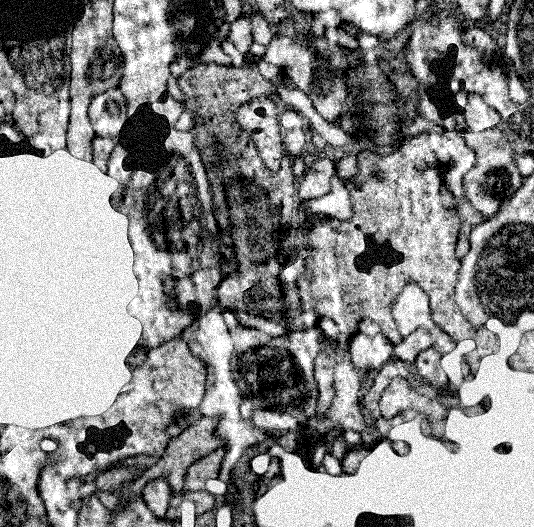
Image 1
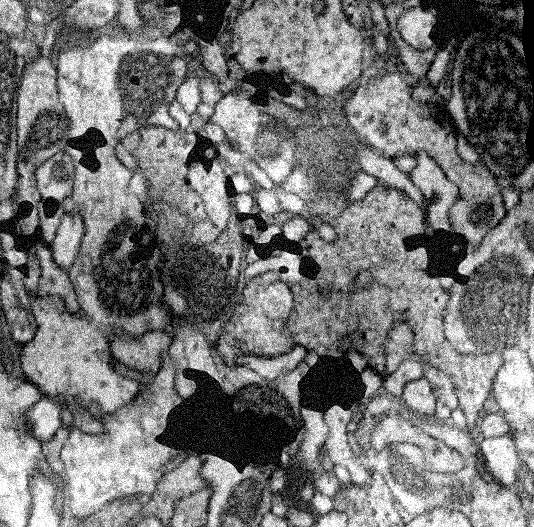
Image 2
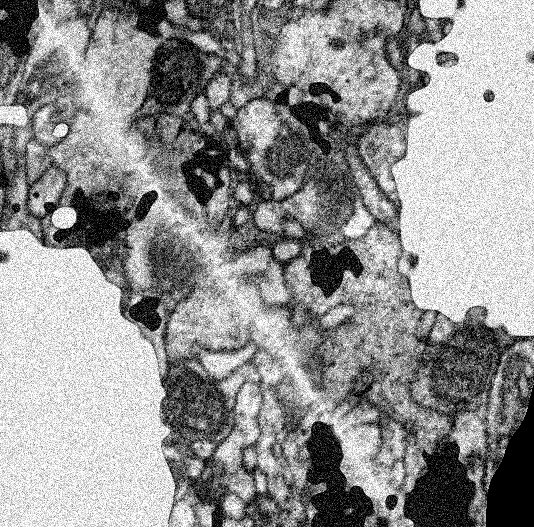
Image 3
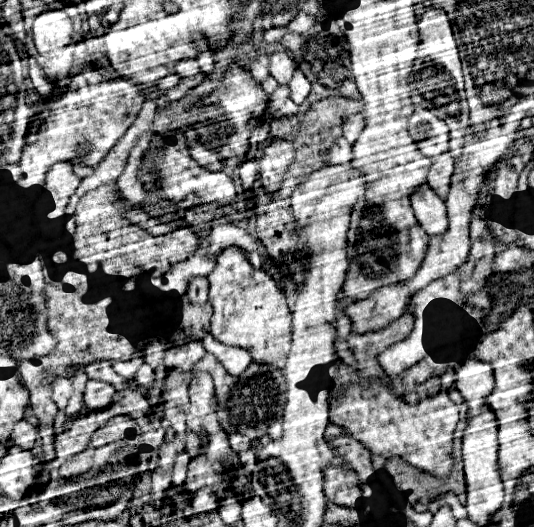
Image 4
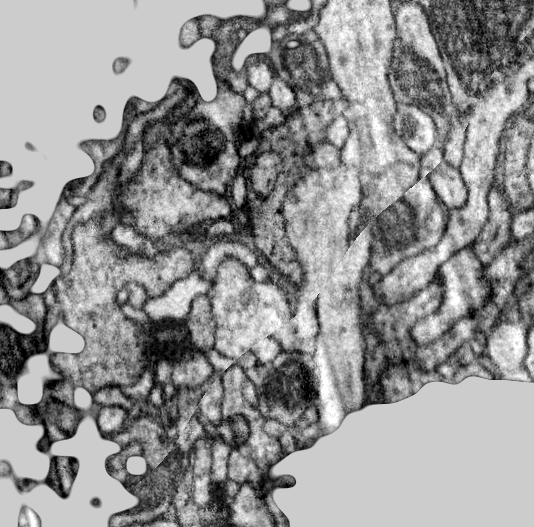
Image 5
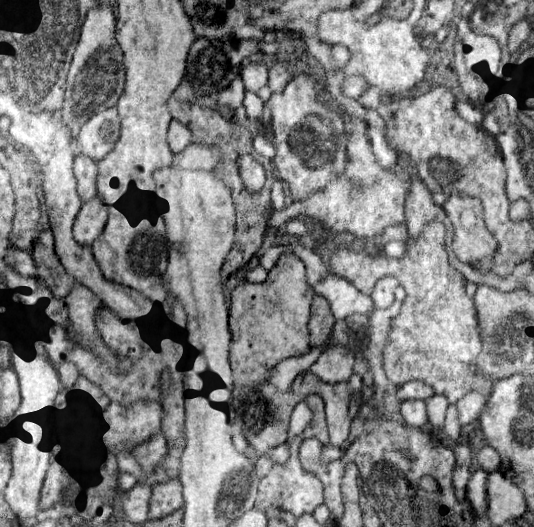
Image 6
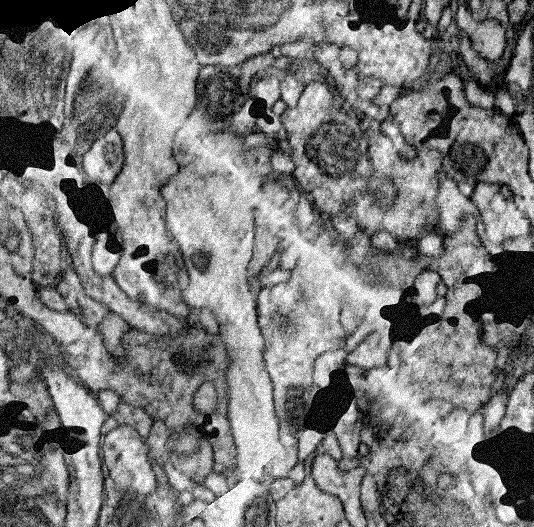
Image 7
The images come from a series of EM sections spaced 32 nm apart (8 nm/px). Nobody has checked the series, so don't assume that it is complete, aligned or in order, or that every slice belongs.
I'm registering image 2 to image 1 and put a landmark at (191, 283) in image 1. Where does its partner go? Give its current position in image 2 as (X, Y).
(143, 347)

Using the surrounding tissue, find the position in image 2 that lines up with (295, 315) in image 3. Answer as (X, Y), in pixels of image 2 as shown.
(320, 290)

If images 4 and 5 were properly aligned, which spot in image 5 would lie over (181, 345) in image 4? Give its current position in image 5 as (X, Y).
(188, 364)

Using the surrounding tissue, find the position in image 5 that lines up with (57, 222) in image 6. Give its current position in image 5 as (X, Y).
(483, 187)

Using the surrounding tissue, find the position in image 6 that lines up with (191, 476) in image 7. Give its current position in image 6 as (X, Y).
(137, 459)

